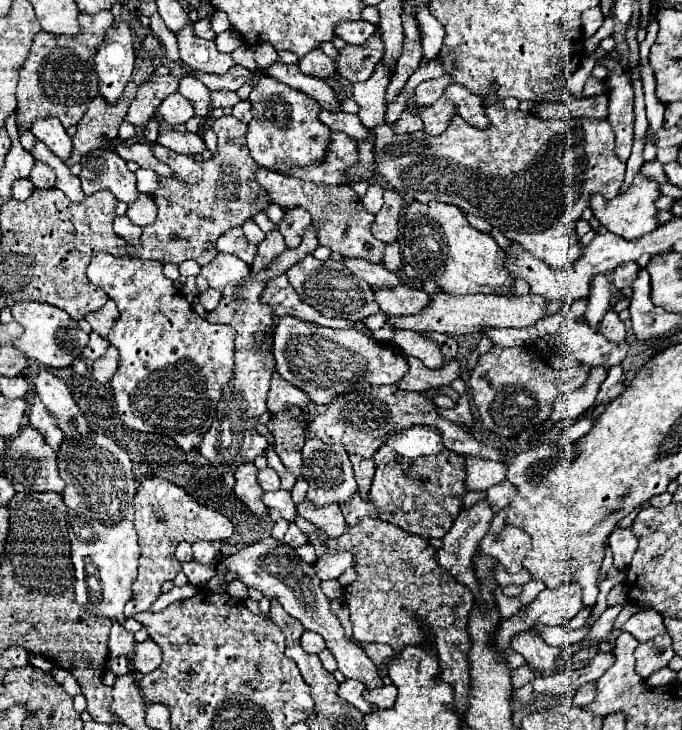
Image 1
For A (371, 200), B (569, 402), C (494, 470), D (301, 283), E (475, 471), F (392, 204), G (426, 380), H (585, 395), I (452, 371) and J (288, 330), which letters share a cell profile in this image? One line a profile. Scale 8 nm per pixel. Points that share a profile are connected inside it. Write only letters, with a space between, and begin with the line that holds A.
A
B H
C E
D
F
G I
J

